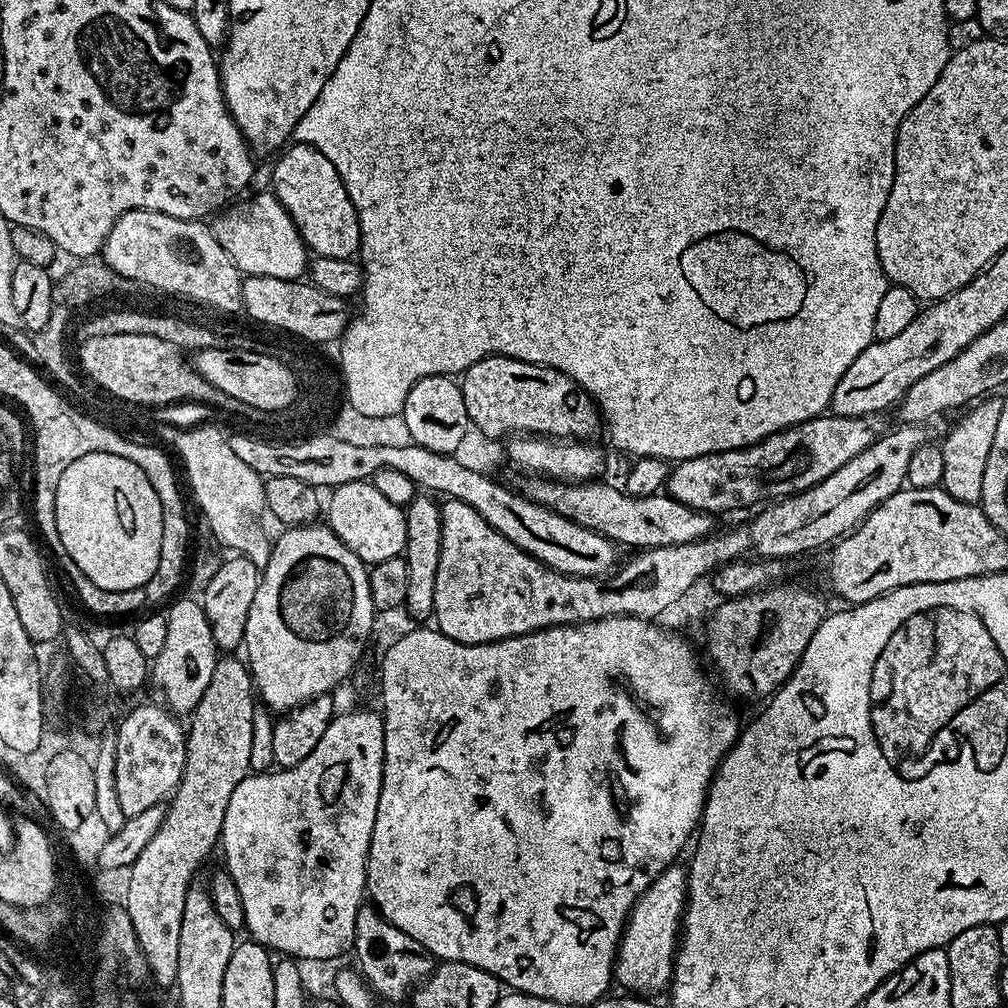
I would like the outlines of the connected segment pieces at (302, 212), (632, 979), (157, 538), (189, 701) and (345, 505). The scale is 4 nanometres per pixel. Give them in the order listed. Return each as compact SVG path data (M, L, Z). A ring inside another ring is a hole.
M295 141L285 147L273 163L273 195L295 222L300 237L315 256L351 259L359 253L361 224L345 183L330 158L314 145Z
M678 864L668 865L663 874L636 900L625 924L613 968L617 985L624 987L621 989L636 996L654 996L654 993L671 983L686 901L687 871Z
M105 452L86 454L82 458L70 462L70 466L66 466L66 474L62 474L62 478L58 482L56 510L58 535L65 547L66 557L69 561L72 560L73 566L77 568L75 571L81 576L90 578L90 582L94 582L94 586L110 591L134 590L143 588L146 581L154 574L154 570L158 566L158 554L162 550L162 506L154 486L146 478L144 471L138 466L134 466L134 462L130 462L118 454L106 454Z
M196 598L189 599L177 599L177 604L167 609L166 646L162 646L162 654L155 656L150 664L151 683L156 683L164 691L167 707L176 714L191 714L198 706L202 694L206 694L206 686L210 686L210 674L214 674L218 659L214 634L203 603Z
M369 481L346 482L342 486L331 489L326 500L327 527L347 548L366 565L386 562L390 558L400 556L406 546L405 509L401 505L389 502Z

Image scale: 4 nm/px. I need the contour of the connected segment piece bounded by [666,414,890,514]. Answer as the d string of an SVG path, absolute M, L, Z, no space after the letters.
M825 414L801 424L782 428L748 448L706 454L679 461L668 473L667 495L678 502L709 514L732 512L751 504L797 496L818 482L830 478L838 466L846 466L850 458L858 458L875 440L889 431L889 417L884 414L846 418Z

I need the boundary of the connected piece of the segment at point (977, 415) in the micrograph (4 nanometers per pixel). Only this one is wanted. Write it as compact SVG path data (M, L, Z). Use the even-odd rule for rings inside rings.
M984 398L969 407L942 441L943 473L940 484L944 492L950 494L950 498L958 498L958 502L979 505L982 498L982 474L986 474L986 458L990 458L990 446L994 446L994 433L998 430L998 418L1002 418L1005 403L1000 398L992 399L996 398Z

